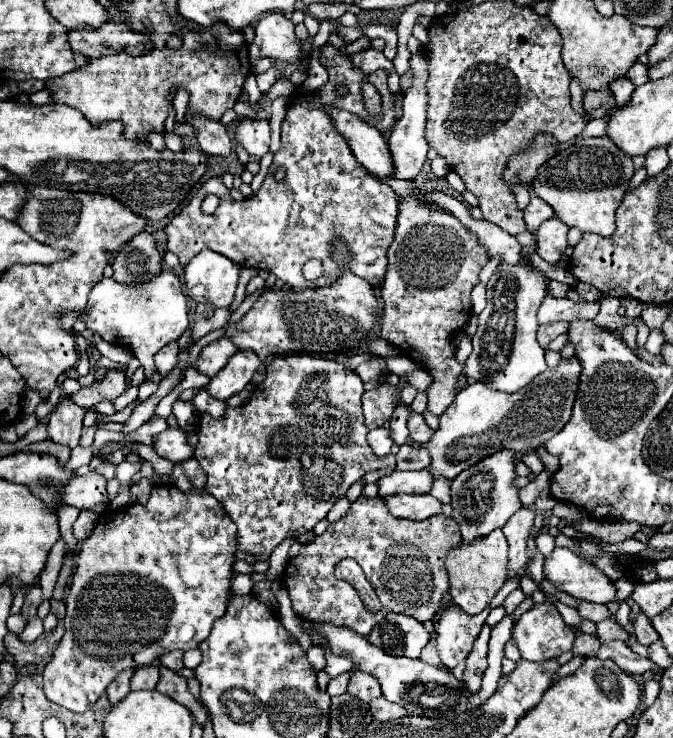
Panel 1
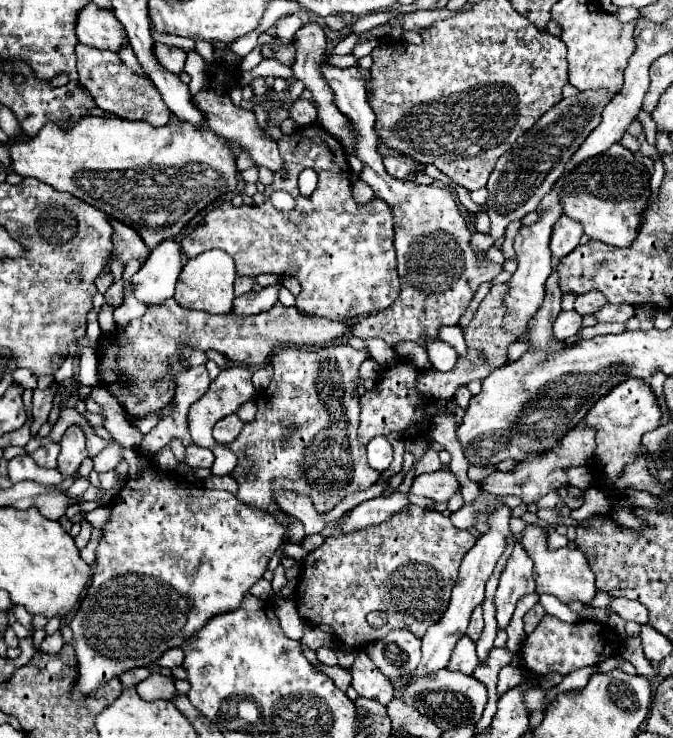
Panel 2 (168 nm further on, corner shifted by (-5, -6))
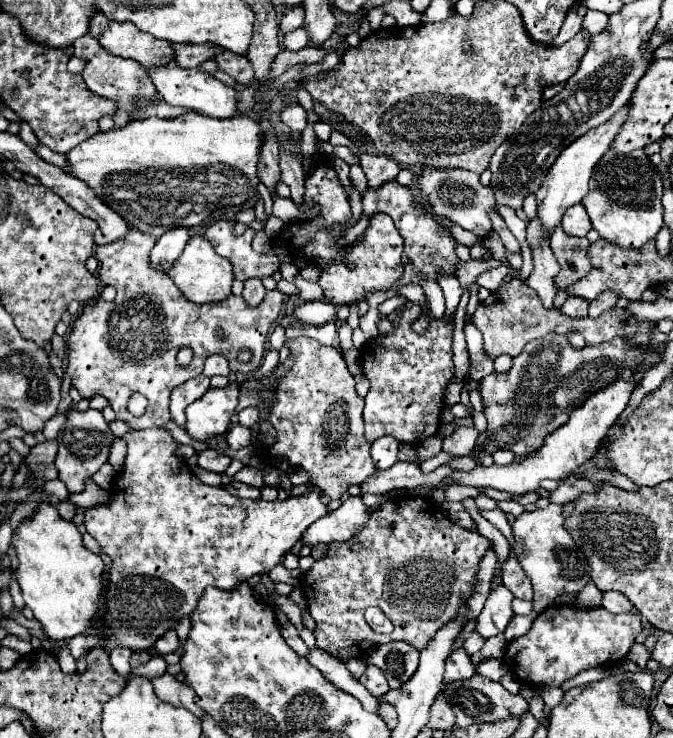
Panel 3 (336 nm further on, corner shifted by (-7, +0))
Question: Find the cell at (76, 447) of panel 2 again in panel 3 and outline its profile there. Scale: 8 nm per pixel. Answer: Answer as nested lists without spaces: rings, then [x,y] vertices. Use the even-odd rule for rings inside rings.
[[[89,408],[87,412],[77,412],[77,410],[71,412],[71,416],[67,418],[63,436],[57,438],[59,454],[55,460],[55,466],[59,470],[59,480],[67,484],[69,492],[81,492],[85,478],[93,476],[107,462],[111,440],[113,440],[113,434],[109,432],[109,424],[103,420],[99,410]]]

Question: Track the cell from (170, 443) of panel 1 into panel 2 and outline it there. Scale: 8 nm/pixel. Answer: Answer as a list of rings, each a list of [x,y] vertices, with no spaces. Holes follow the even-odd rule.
[[[191,444],[191,446],[187,448],[185,460],[187,460],[187,464],[189,464],[191,468],[211,468],[215,456],[213,456],[213,452],[211,452],[209,448],[201,448],[201,446]]]

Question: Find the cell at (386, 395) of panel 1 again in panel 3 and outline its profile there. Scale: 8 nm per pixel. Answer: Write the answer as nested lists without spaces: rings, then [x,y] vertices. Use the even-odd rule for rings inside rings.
[[[407,302],[403,316],[389,314],[389,320],[395,324],[395,332],[379,336],[361,348],[365,376],[371,382],[363,410],[365,438],[369,442],[381,436],[393,436],[399,442],[421,444],[439,430],[439,416],[443,410],[443,390],[453,374],[453,360],[451,360],[453,324],[449,324],[445,318],[435,320],[431,316],[431,326],[427,334],[419,336],[411,330],[411,322],[419,314],[421,306]]]

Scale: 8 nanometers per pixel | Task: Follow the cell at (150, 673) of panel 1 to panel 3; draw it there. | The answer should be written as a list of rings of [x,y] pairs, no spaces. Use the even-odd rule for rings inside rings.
[[[163,674],[163,676],[155,676],[151,678],[151,684],[153,684],[153,690],[155,694],[163,700],[163,702],[169,702],[173,706],[181,706],[181,708],[187,708],[189,712],[193,712],[195,716],[203,716],[203,710],[195,704],[193,696],[195,692],[191,692],[191,688],[187,688],[187,684],[179,682],[175,676],[171,674]]]

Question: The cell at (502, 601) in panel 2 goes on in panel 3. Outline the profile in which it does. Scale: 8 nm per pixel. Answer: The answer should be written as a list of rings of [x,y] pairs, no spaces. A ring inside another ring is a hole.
[[[505,584],[497,586],[489,594],[483,612],[477,616],[477,630],[483,638],[501,634],[507,628],[509,620],[513,618],[513,608],[511,608],[513,598],[515,598],[513,592]]]

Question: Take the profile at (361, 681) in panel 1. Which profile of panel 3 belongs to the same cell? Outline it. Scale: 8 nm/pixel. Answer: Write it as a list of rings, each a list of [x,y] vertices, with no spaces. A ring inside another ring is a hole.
[[[373,664],[367,666],[367,670],[365,670],[363,676],[359,678],[359,682],[361,682],[375,698],[381,698],[383,694],[389,692],[389,684],[387,684],[383,672],[381,672],[379,668],[375,668]]]

